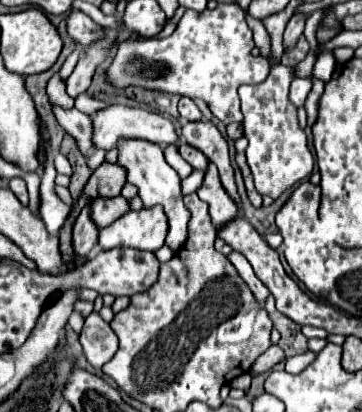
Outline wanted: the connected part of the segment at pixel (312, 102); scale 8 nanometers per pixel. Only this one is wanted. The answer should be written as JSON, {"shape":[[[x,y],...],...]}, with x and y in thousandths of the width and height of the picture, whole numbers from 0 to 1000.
{"shape":[[[867,192],[867,216],[856,221],[856,235],[845,240],[845,255],[840,255],[845,269],[851,269],[851,308],[862,308],[873,299],[873,289],[878,289],[878,250],[884,250],[890,226],[895,226],[890,197]]]}

